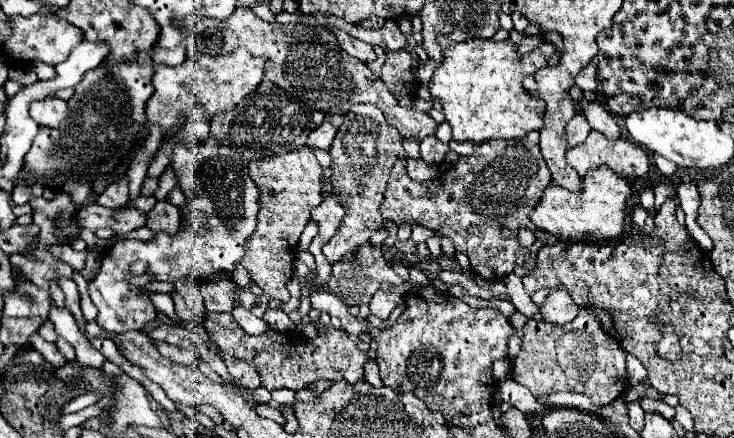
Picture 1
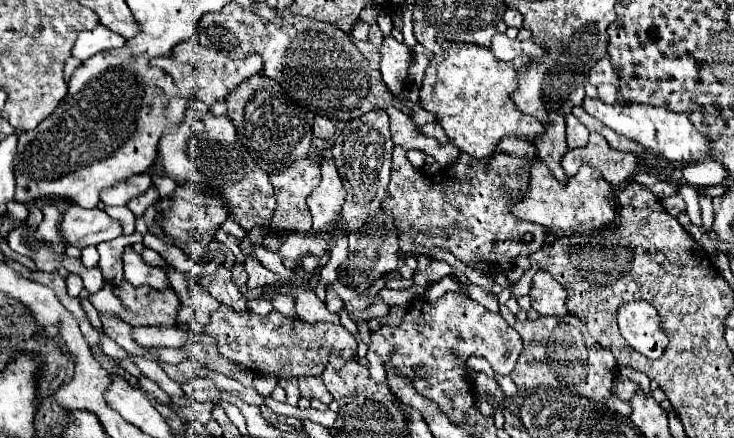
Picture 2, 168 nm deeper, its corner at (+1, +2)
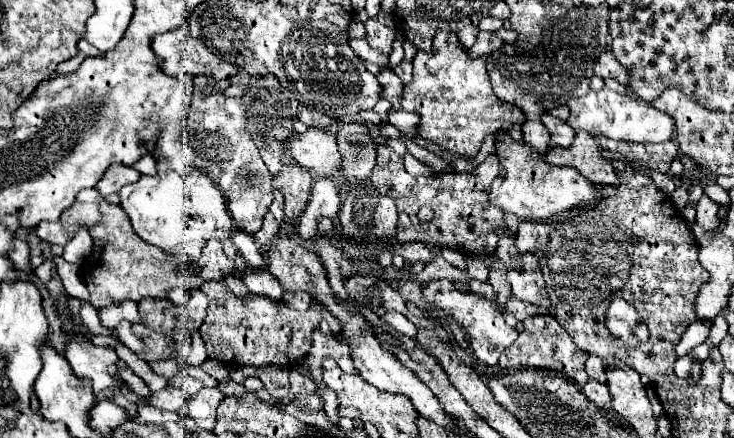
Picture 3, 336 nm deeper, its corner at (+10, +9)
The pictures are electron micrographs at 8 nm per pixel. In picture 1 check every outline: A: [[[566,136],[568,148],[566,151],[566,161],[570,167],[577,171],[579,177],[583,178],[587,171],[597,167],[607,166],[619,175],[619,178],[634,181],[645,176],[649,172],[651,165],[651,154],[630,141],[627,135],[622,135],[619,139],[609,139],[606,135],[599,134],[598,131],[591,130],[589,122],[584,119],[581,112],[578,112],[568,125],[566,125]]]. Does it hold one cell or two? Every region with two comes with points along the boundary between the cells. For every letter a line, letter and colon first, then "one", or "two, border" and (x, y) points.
A: two, border (592, 130), (580, 144), (568, 148)

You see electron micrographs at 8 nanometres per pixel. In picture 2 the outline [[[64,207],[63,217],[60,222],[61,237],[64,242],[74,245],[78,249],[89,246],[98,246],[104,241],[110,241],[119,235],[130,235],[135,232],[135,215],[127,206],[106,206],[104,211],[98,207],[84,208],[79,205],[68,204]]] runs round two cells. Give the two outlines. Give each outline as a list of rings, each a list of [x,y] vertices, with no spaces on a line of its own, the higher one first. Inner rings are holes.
[[[68,204],[64,207],[60,222],[64,242],[78,249],[98,246],[123,234],[122,224],[98,207],[84,208]]]
[[[106,206],[104,212],[110,215],[110,217],[113,217],[114,220],[120,221],[123,234],[130,235],[135,232],[135,215],[127,206]]]

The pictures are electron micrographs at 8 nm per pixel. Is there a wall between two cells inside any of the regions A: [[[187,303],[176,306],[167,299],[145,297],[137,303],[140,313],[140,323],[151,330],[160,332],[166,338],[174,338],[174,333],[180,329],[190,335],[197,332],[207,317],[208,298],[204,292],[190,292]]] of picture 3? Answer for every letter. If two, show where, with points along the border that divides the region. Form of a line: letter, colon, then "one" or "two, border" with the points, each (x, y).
A: one

